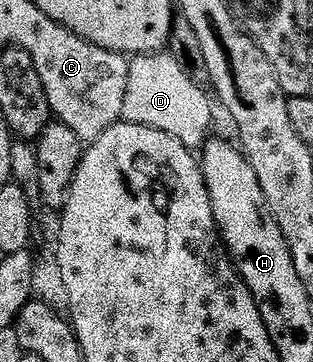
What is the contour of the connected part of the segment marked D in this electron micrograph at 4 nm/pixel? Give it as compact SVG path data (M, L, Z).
M171 52L141 53L133 56L128 66L123 120L129 125L145 125L151 129L166 131L166 135L178 139L178 143L186 148L199 150L209 140L208 128L212 125L213 98L204 87L201 82L192 80L192 76Z

